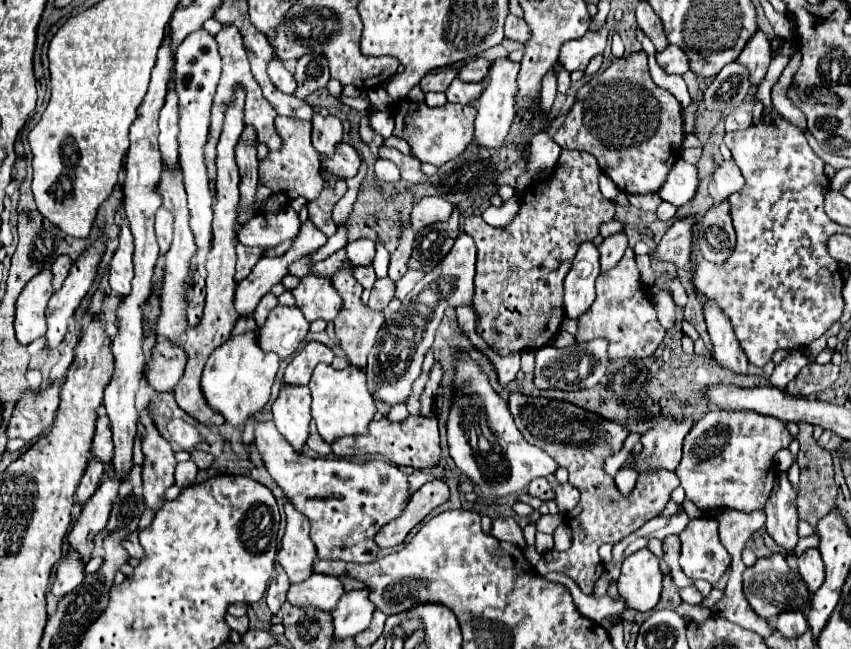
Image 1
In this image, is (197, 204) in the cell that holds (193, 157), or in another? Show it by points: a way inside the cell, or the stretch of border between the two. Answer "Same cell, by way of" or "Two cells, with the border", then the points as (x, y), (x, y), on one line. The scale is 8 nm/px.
Same cell, by way of (196, 181)

